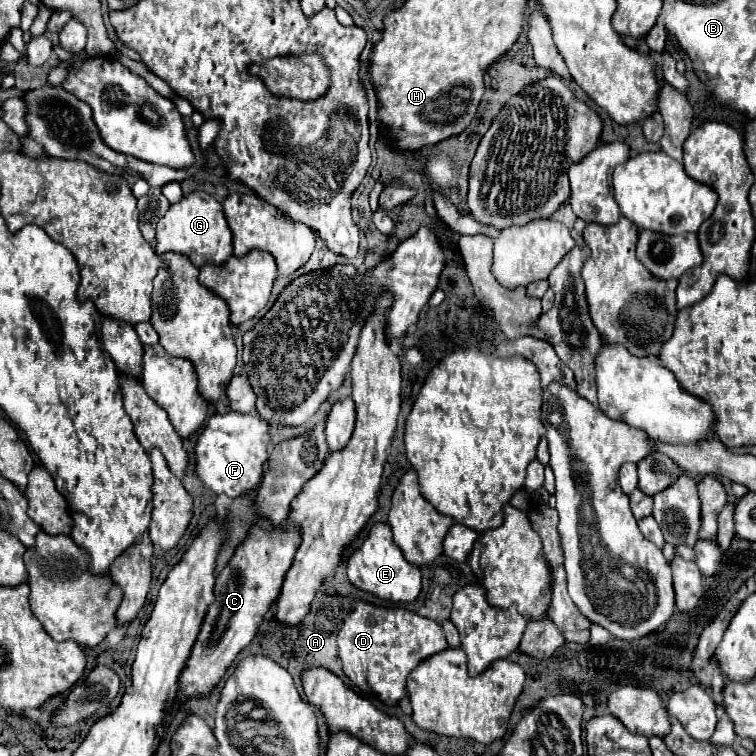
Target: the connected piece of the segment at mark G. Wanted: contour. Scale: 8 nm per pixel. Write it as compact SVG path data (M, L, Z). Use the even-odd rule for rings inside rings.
M194 192L184 196L178 204L172 204L156 228L156 254L164 252L178 252L186 256L196 268L206 264L222 266L232 256L232 232L228 230L222 204L206 192Z

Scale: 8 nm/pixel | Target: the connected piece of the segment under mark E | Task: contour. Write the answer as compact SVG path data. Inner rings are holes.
M388 524L372 526L364 544L358 550L354 550L354 554L348 558L348 580L356 588L394 604L410 604L418 598L422 590L420 568L406 562L406 558L402 556L402 550L394 544L392 530Z

